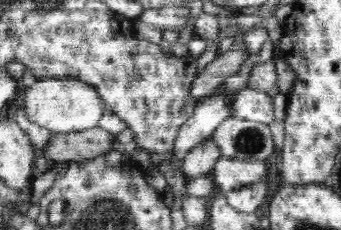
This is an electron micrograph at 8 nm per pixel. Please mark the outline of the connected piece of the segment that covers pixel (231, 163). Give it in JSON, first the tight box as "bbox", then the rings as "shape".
{"bbox":[209,156,272,193],"shape":[[[222,156],[209,175],[223,193],[263,181],[272,166],[267,161],[242,160]]]}

